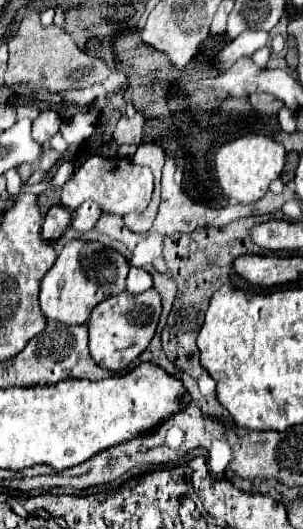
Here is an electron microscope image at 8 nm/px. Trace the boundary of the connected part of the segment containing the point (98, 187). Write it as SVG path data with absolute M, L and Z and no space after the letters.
M92 157L88 159L72 179L62 187L60 201L58 205L74 211L80 203L84 201L94 201L102 209L102 213L112 213L126 217L130 213L142 213L152 197L152 171L148 167L134 165L126 157L112 157L112 159L102 159L102 157Z

